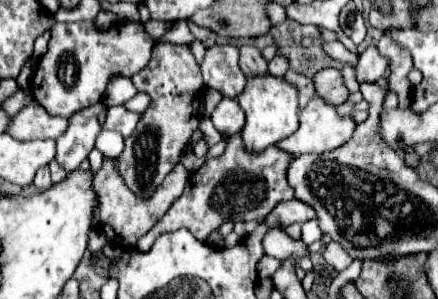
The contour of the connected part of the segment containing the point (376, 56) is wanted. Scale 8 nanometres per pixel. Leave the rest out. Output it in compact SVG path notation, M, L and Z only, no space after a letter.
M375 45L367 47L367 49L359 55L359 63L357 63L357 67L355 67L357 79L359 79L359 81L367 81L367 83L379 81L379 77L383 77L387 69L389 69L389 59L383 57Z

